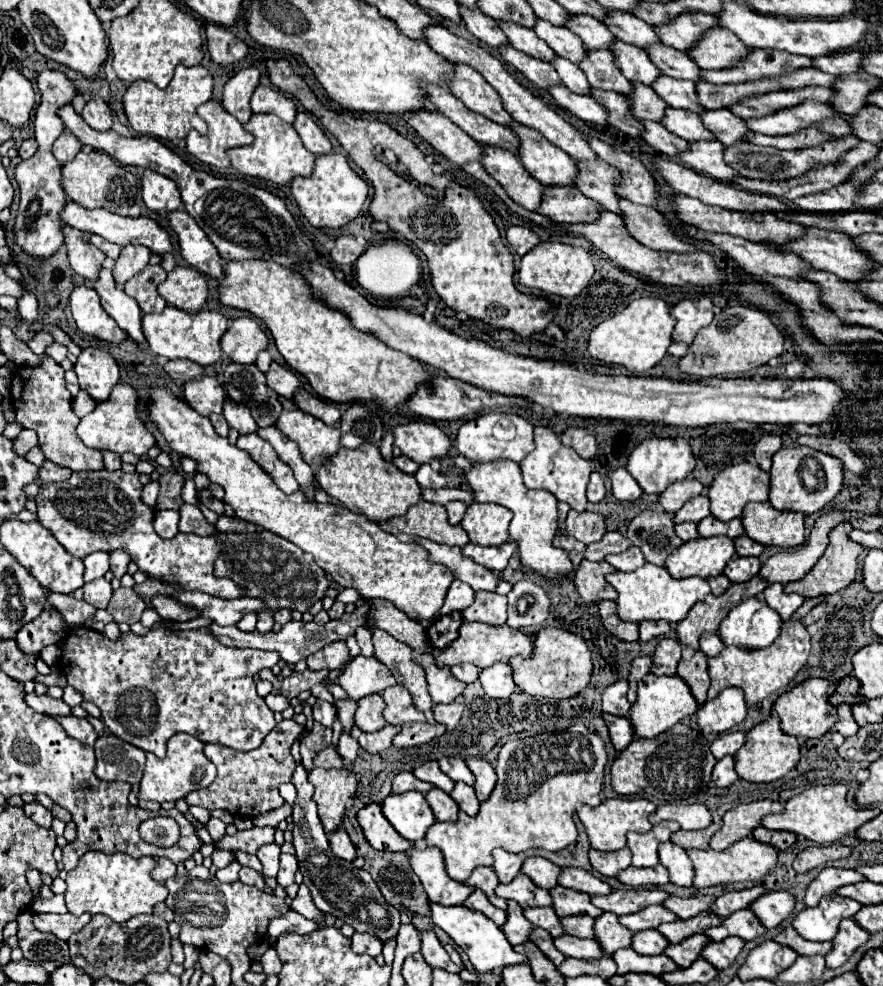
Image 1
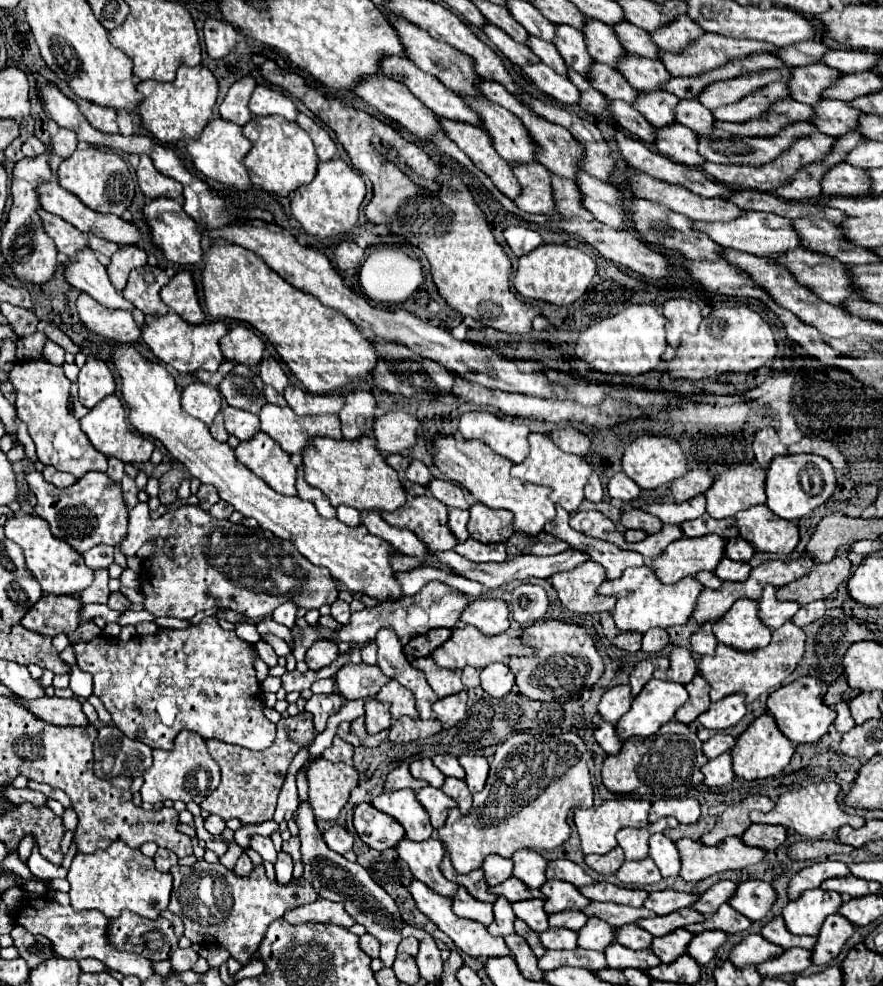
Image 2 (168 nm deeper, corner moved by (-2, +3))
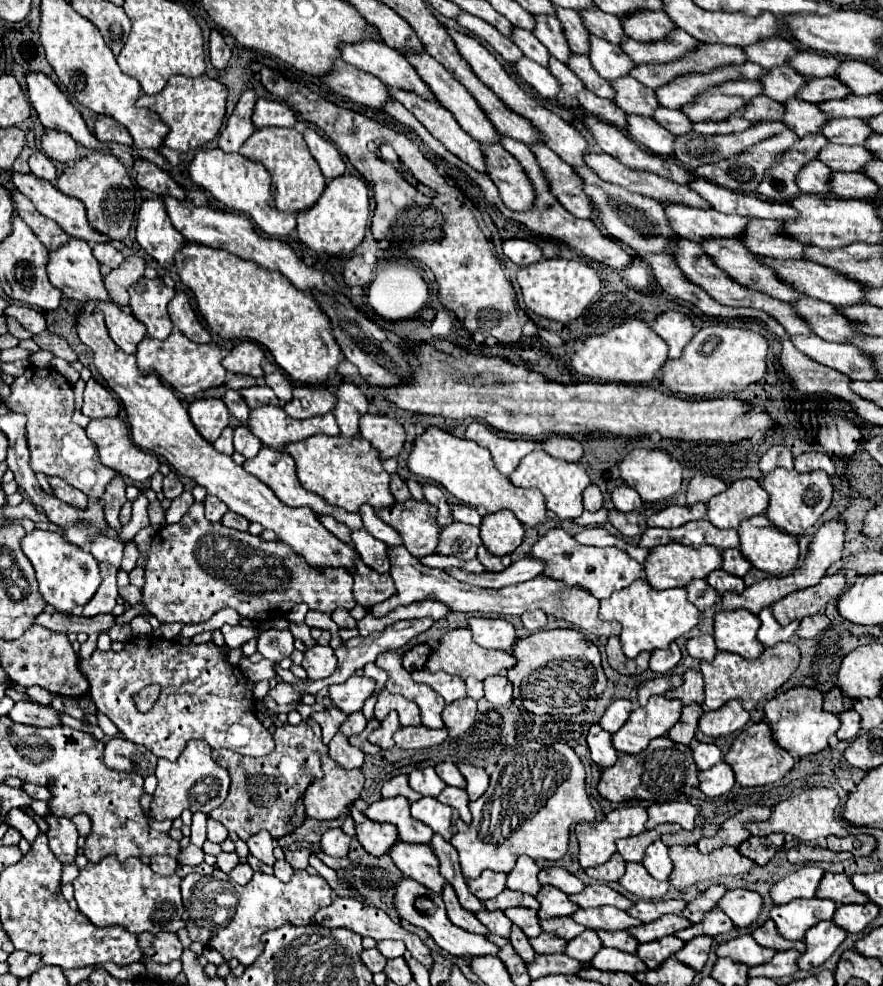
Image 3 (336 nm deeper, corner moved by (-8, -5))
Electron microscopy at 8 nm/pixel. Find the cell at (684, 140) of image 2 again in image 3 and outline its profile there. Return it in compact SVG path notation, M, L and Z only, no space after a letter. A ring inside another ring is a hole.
M626 115L628 123L628 135L638 141L642 147L650 149L652 153L660 157L674 157L672 153L672 141L674 135L668 133L664 127L656 125L652 117L642 117L642 115Z

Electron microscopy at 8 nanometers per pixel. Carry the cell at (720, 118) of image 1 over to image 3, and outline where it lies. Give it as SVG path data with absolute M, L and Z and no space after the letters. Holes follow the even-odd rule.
M658 107L658 109L654 111L652 119L654 119L658 125L662 125L664 129L668 129L670 133L674 133L674 135L684 135L684 133L692 131L688 117L684 117L684 115L682 115L680 111L676 111L676 109Z

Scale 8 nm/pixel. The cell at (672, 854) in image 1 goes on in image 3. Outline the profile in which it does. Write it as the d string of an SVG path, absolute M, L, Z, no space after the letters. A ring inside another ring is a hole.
M654 841L652 845L648 845L648 849L644 853L644 859L642 859L642 865L658 881L668 881L668 873L672 871L672 861L668 857L668 847L662 845L662 841Z

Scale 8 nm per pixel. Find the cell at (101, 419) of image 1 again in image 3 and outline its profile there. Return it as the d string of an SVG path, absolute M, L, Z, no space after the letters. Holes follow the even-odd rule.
M112 417L112 419L96 419L96 421L90 421L90 425L86 427L86 433L88 433L88 439L96 445L98 449L98 455L100 455L100 461L114 469L116 473L120 473L122 477L128 477L132 481L146 481L150 479L158 467L160 467L160 461L156 455L148 453L148 451L140 451L134 441L130 439L130 431L126 427L126 423L120 419L120 417Z

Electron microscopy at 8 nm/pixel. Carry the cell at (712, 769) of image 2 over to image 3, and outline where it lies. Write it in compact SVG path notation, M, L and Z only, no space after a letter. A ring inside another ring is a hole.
M720 761L714 767L710 767L708 771L700 771L698 781L700 781L698 789L706 797L720 797L734 787L734 771L730 769L728 763Z

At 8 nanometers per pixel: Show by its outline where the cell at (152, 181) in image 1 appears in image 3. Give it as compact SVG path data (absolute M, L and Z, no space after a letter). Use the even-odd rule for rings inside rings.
M138 157L134 161L134 171L136 171L136 183L142 189L148 189L148 191L152 191L156 195L168 193L168 195L172 195L178 201L186 199L186 191L166 171L162 171L154 163Z

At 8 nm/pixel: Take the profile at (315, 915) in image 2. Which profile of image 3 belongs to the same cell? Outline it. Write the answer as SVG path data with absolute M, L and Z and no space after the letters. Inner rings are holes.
M336 897L330 907L324 907L324 909L320 909L320 911L314 915L314 921L316 921L318 925L322 925L322 927L332 927L332 929L334 929L334 927L346 927L346 929L350 929L350 931L354 931L354 933L358 933L358 935L362 935L362 937L372 937L372 939L376 939L376 941L382 941L382 939L400 939L400 941L406 943L406 949L412 953L412 957L414 957L416 961L420 961L426 969L430 969L432 963L434 963L432 957L430 957L430 949L420 941L418 935L402 929L402 927L400 927L398 923L394 923L386 913L380 913L380 909L376 909L376 907L372 907L372 905L364 905L364 903L356 901L356 899Z

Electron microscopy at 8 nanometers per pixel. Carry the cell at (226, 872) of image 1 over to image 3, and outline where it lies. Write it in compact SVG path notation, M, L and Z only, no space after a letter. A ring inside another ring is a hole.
M220 853L218 857L218 867L224 871L224 873L230 873L236 865L238 865L238 855L236 853Z

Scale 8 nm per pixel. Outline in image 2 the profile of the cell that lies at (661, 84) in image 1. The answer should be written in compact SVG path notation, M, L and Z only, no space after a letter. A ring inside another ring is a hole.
M626 53L622 65L618 65L618 71L630 81L630 85L646 93L662 91L664 85L672 79L660 61L646 61L644 57L634 57L632 53Z

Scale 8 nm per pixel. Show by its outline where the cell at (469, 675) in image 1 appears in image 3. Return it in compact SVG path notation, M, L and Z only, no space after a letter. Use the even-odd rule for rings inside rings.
M468 677L466 679L466 693L468 693L468 697L472 697L472 699L482 699L484 697L484 691L482 691L482 681L478 681L478 679L474 679L474 677Z

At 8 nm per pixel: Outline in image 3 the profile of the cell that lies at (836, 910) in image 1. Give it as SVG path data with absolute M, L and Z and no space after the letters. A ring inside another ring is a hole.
M796 899L786 905L774 905L770 911L770 919L776 923L778 933L784 939L800 941L804 933L816 925L818 921L832 919L836 911L836 903L830 899Z

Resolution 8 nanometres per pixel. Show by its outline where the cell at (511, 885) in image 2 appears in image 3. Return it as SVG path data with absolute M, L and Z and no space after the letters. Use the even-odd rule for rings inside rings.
M506 889L506 891L502 891L498 897L484 901L484 907L486 907L488 911L496 911L496 909L504 911L504 909L508 909L508 907L528 907L528 909L538 911L540 903L538 903L536 897L532 897L532 895L524 895L524 893L516 893L516 891L508 891L508 889Z

